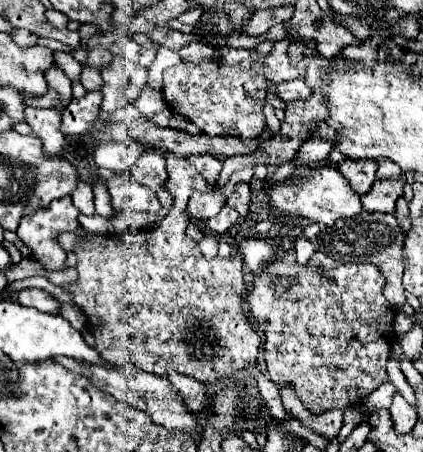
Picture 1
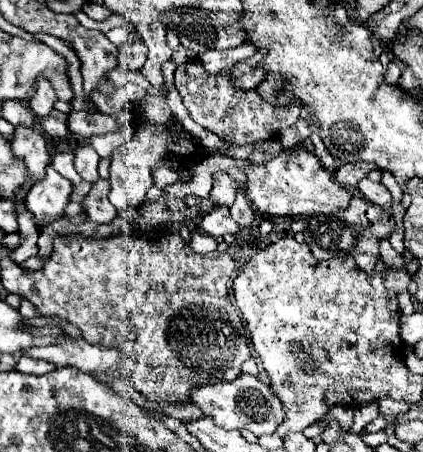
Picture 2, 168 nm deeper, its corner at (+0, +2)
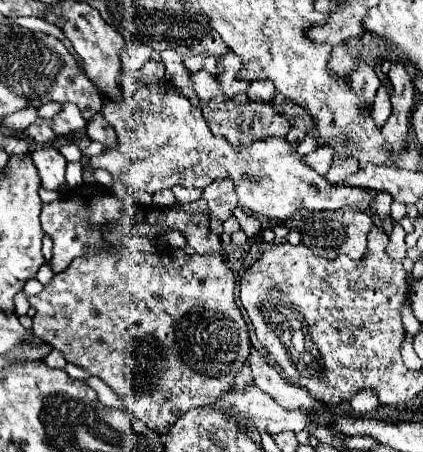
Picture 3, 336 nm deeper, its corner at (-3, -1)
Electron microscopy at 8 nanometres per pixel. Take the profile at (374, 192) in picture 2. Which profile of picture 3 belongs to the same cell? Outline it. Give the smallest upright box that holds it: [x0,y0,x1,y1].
[375,193,393,223]

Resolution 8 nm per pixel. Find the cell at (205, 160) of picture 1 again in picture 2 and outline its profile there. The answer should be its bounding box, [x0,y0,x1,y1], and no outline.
[212,172,238,206]

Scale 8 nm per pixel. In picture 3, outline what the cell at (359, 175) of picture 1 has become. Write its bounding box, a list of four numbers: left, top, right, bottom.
[325,161,359,183]

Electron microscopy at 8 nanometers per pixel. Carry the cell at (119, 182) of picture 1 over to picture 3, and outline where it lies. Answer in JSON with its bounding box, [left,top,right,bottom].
[51,1,373,221]

